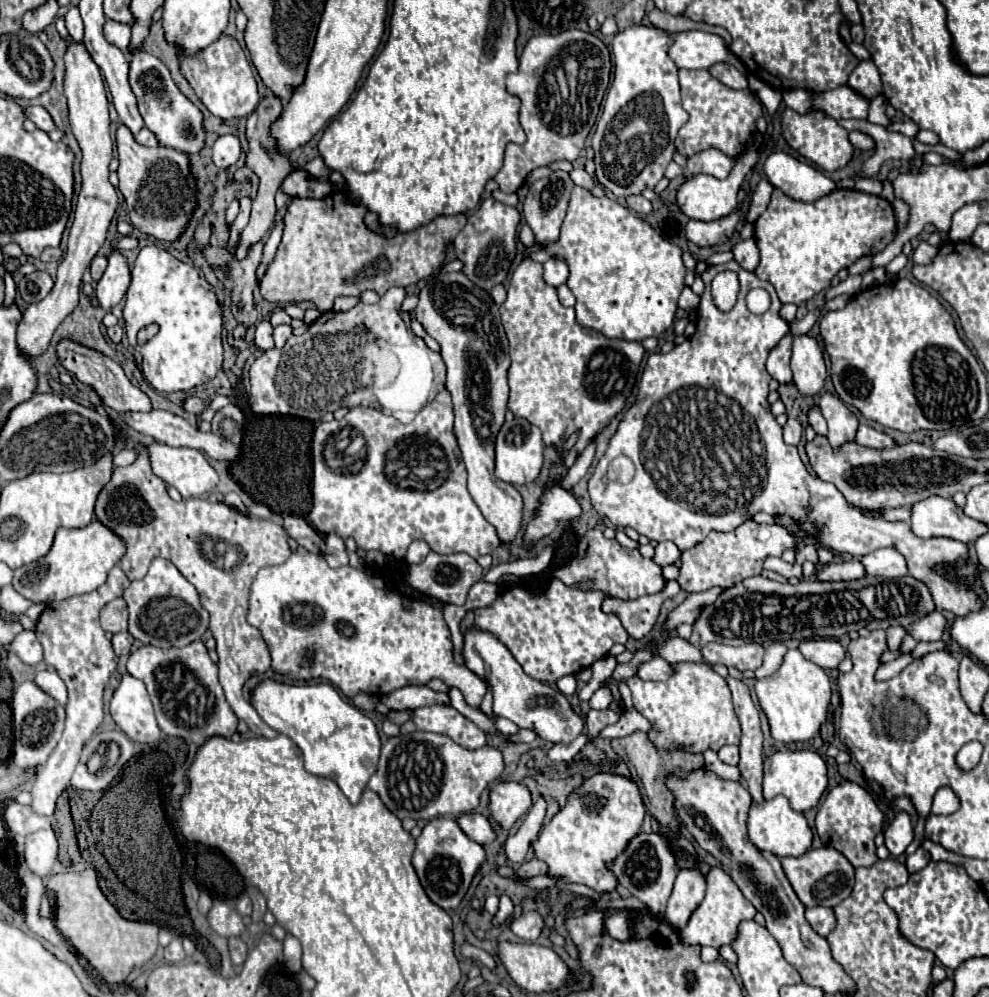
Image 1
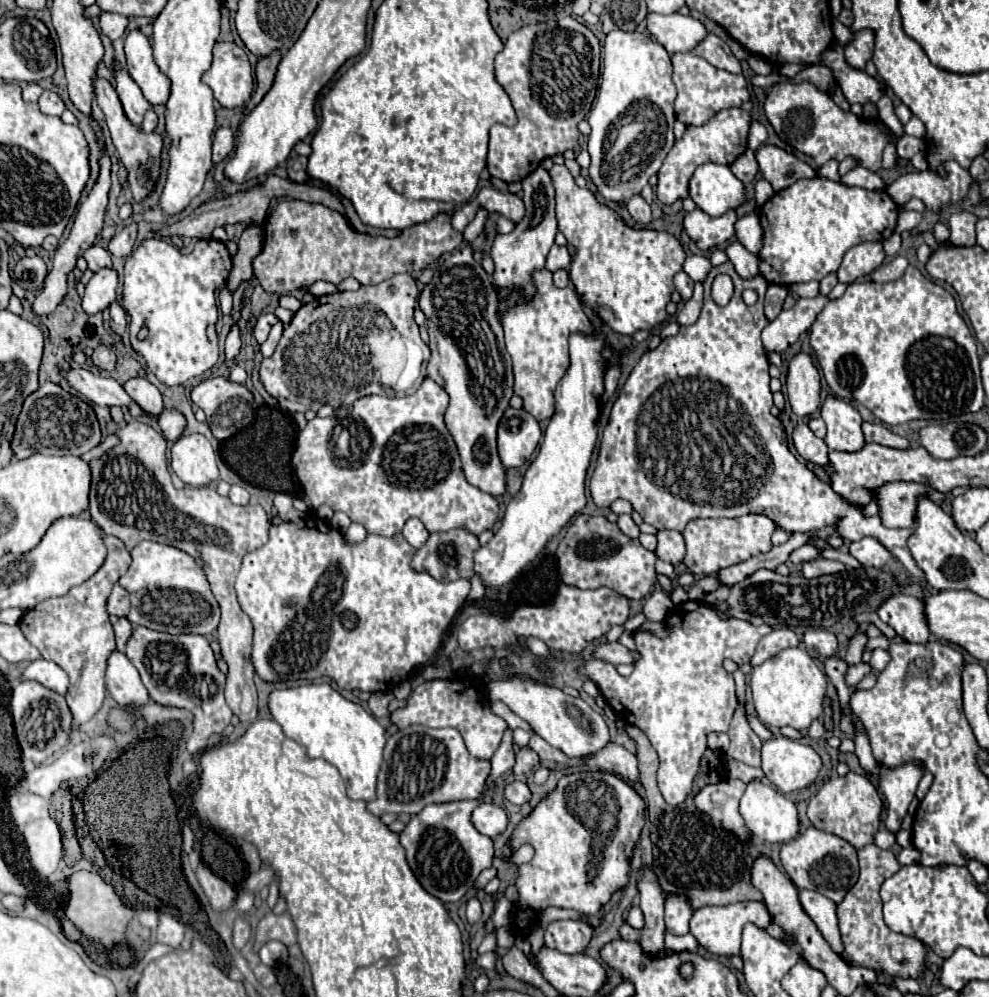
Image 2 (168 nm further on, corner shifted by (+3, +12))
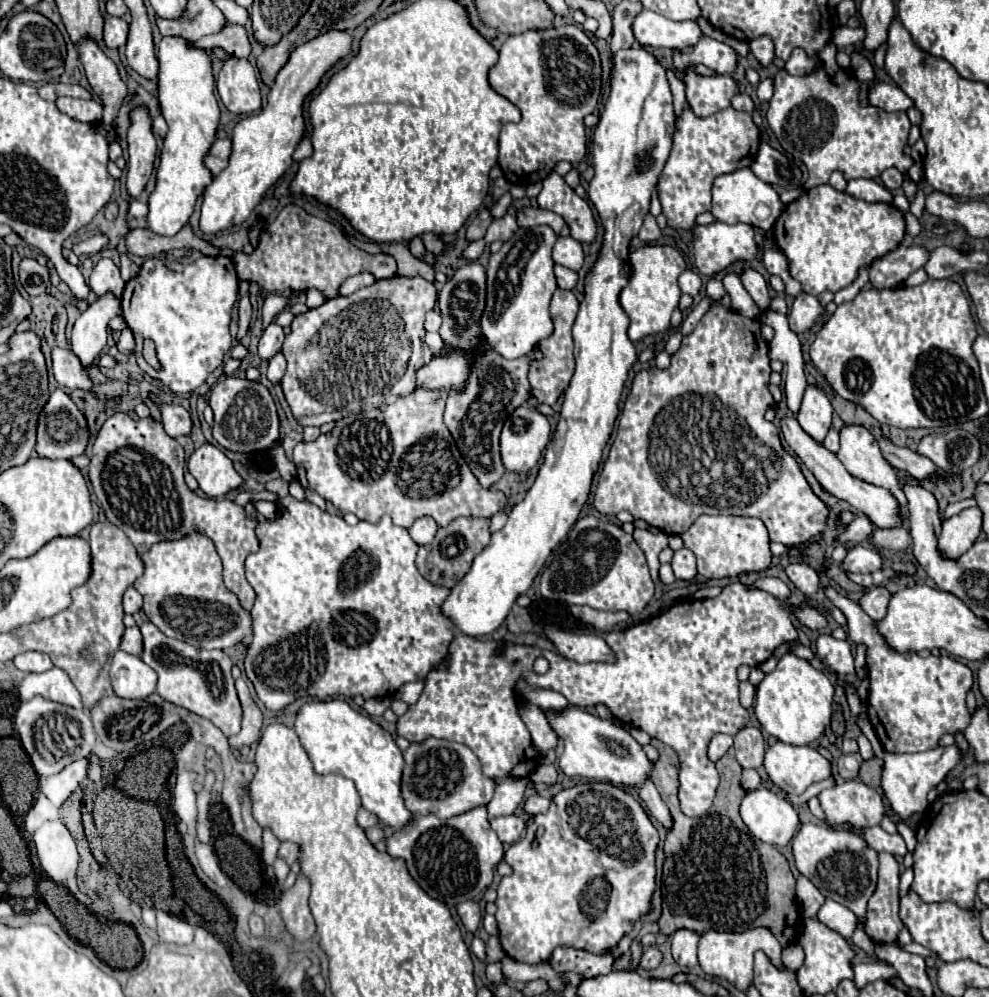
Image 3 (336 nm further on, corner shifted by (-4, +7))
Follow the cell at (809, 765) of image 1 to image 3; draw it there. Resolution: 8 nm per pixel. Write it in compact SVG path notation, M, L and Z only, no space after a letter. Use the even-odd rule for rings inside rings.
M776 742L766 750L768 778L788 794L802 794L810 784L832 774L832 764L812 746L788 746Z

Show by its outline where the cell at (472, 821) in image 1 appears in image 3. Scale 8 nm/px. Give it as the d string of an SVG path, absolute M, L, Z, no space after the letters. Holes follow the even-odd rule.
M500 816L500 818L494 818L492 822L492 828L494 828L494 832L498 834L498 838L504 842L504 844L514 844L520 836L522 836L522 832L524 832L524 828L526 828L526 822L520 818L520 816Z

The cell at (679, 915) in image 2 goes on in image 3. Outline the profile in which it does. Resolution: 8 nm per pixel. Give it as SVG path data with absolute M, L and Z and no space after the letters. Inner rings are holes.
M678 930L670 936L670 944L672 944L672 958L692 970L694 966L698 966L698 958L696 958L696 948L698 948L698 940L700 936L696 932L690 930Z

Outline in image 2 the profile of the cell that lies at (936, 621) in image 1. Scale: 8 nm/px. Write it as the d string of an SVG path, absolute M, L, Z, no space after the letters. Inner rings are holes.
M897 593L887 599L877 613L881 621L891 625L905 641L927 643L929 625L925 625L925 605L921 605L921 599Z

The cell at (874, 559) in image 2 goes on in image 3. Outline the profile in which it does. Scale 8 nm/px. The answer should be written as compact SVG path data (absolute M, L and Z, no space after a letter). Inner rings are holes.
M864 546L850 548L846 558L842 560L842 568L852 574L870 574L870 572L876 572L880 566L882 566L880 554Z

